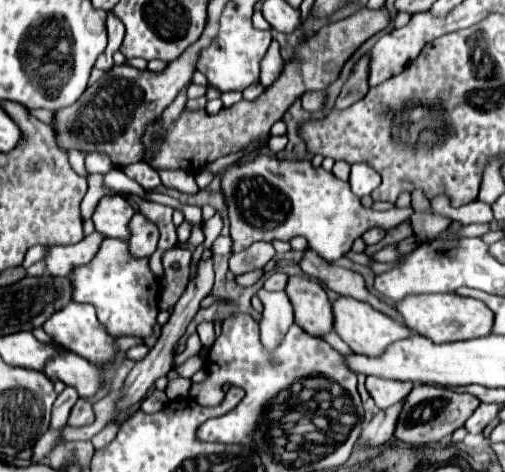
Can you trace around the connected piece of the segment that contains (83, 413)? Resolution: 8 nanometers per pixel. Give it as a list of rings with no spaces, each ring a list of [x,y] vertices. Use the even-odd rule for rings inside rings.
[[[79,398],[77,404],[73,406],[71,410],[71,416],[69,416],[69,426],[87,426],[87,424],[93,424],[95,420],[95,412],[93,412],[93,404],[85,398]]]

